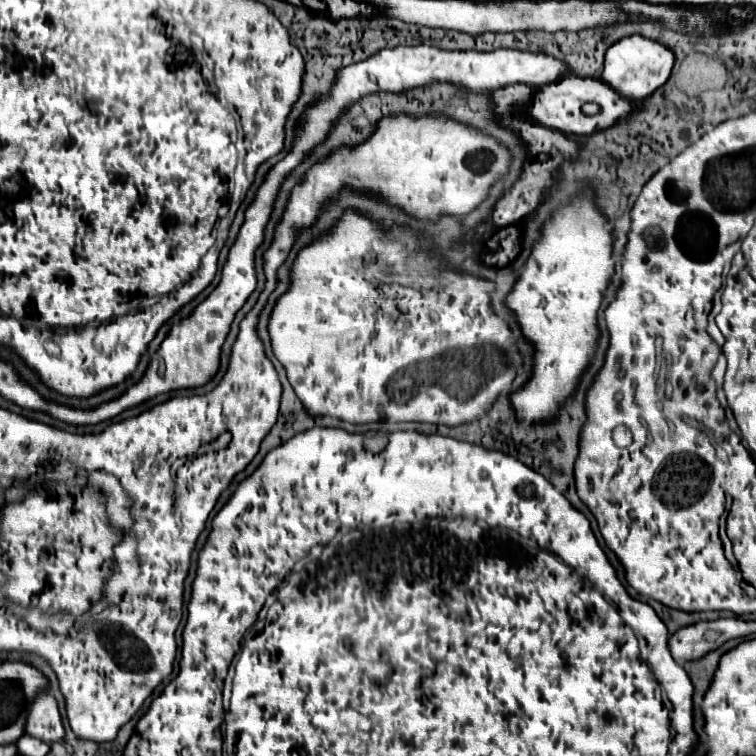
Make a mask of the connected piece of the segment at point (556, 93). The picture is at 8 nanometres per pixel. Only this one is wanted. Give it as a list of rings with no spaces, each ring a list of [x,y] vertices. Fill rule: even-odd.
[[[567,76],[567,78],[561,78],[559,82],[553,82],[553,84],[547,84],[539,90],[535,90],[533,98],[523,106],[523,116],[537,122],[539,126],[545,126],[545,128],[555,128],[555,130],[561,130],[565,134],[577,134],[577,136],[589,136],[597,130],[603,130],[603,128],[609,128],[611,124],[615,124],[621,116],[627,116],[627,114],[633,114],[637,108],[637,104],[629,104],[625,98],[621,98],[615,90],[611,90],[605,82],[597,80],[597,78],[575,78],[575,76]],[[583,104],[597,104],[601,110],[593,116],[587,116],[581,112],[581,106]]]

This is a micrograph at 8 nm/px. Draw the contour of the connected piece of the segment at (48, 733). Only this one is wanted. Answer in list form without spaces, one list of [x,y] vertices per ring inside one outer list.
[[[41,694],[27,716],[27,734],[43,740],[43,742],[63,742],[65,740],[65,728],[59,716],[57,702],[51,694]]]

